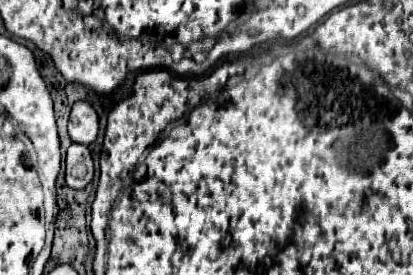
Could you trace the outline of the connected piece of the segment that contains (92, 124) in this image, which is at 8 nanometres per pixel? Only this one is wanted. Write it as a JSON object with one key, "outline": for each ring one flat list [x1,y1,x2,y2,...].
{"outline":[[87,100,75,102,71,108,71,116,69,116,71,140,87,146,87,144,95,142,97,130,99,130,99,120,97,120,97,112,91,108,91,104]]}

